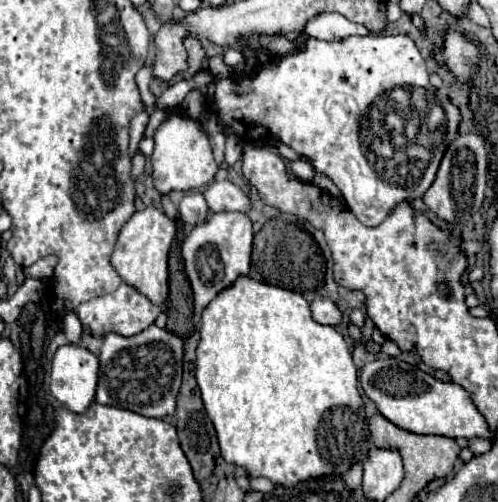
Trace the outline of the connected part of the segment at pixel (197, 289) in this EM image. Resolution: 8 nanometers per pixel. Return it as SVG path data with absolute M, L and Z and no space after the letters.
M220 212L212 214L210 220L198 224L182 244L182 256L186 262L186 274L194 292L194 314L200 318L202 310L222 292L232 286L240 276L250 270L252 250L252 222L242 212Z

